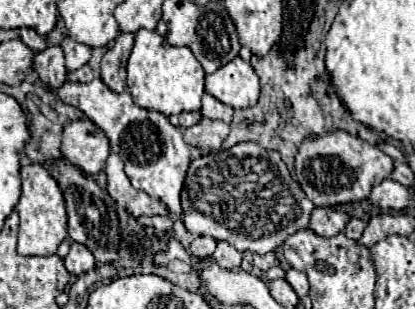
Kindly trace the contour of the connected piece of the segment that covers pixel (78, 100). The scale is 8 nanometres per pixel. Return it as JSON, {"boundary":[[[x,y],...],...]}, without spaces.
{"boundary":[[[93,79],[89,83],[65,81],[61,87],[49,91],[57,95],[63,103],[79,107],[97,127],[105,131],[111,141],[111,151],[115,151],[125,161],[125,173],[135,189],[145,191],[153,199],[159,199],[167,207],[171,219],[181,217],[183,211],[179,203],[179,193],[189,169],[191,147],[183,141],[181,131],[173,127],[163,113],[137,107],[127,91],[115,93],[101,79]]]}

